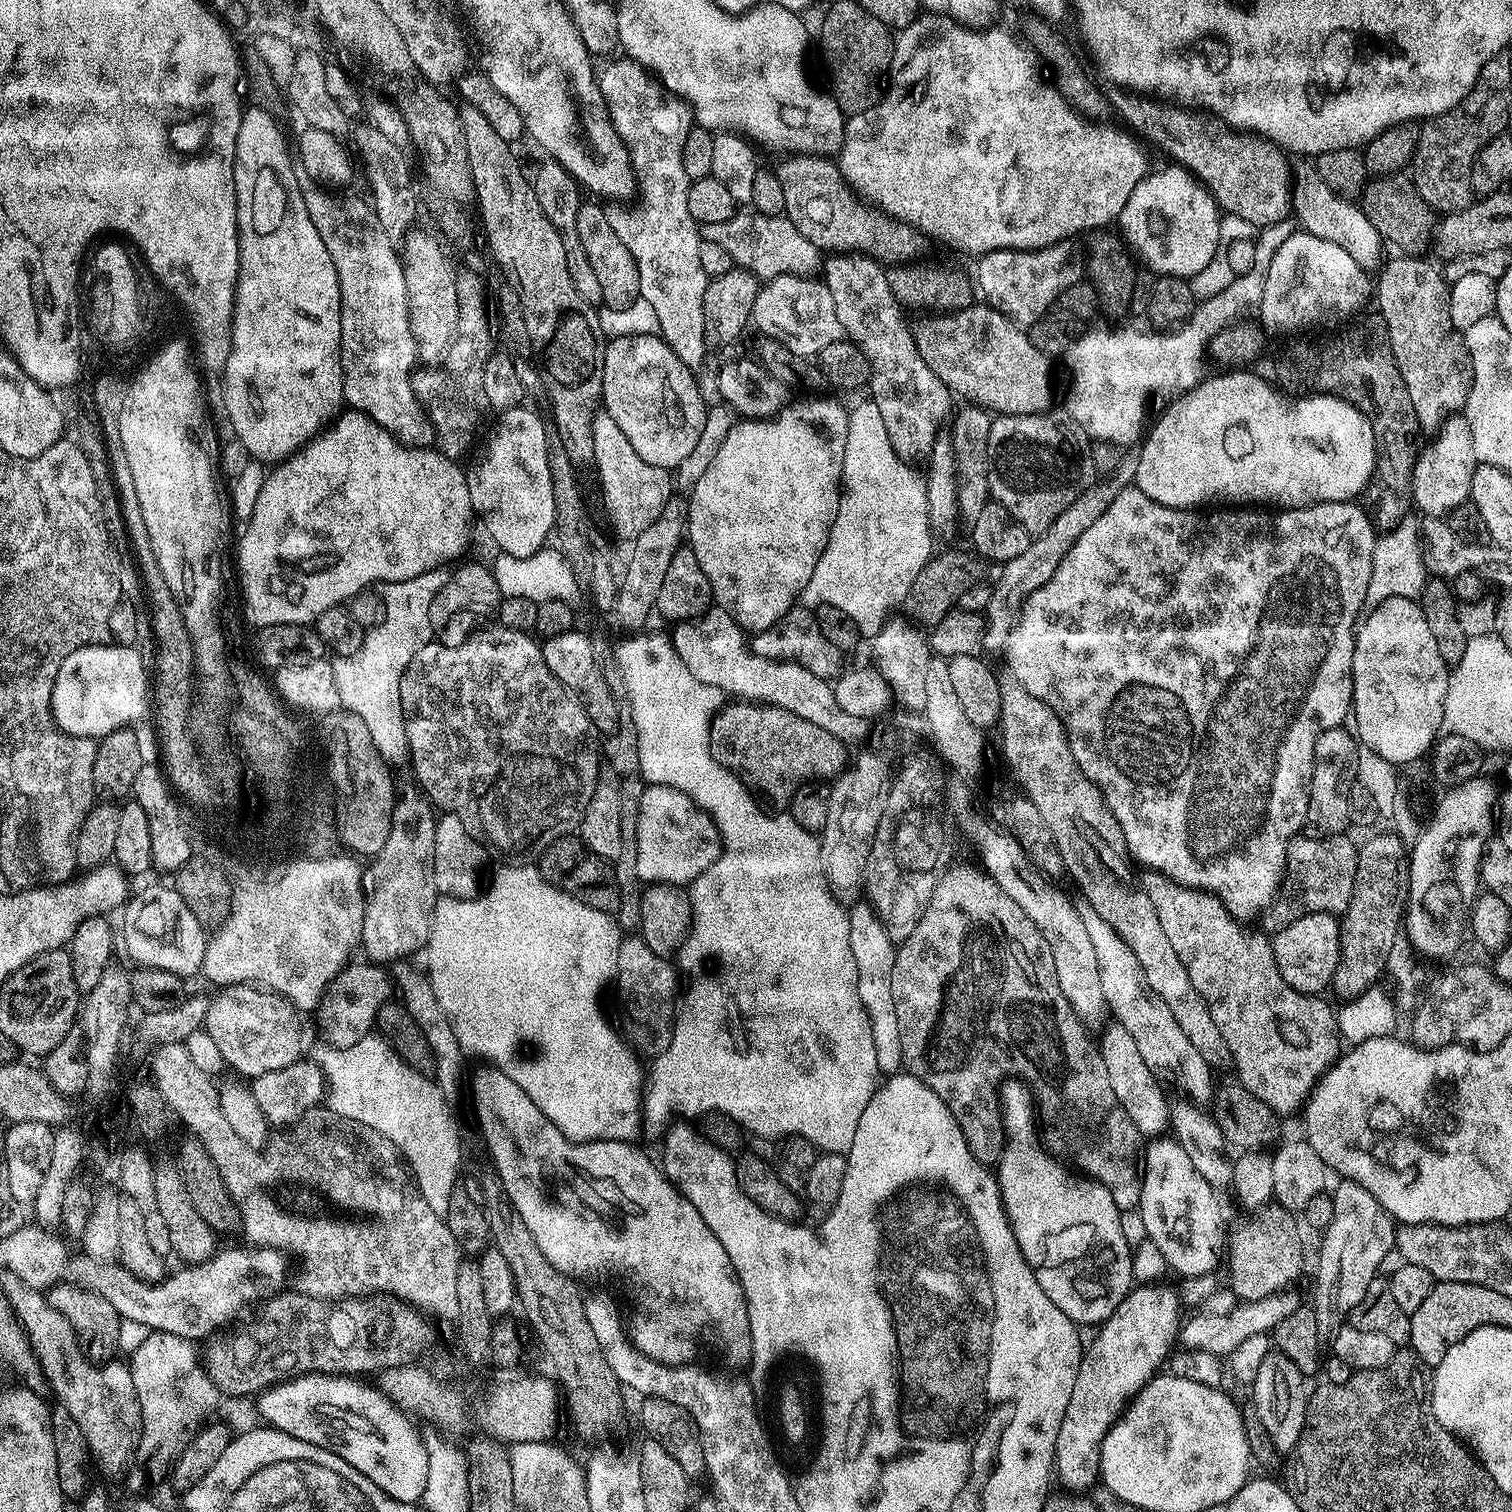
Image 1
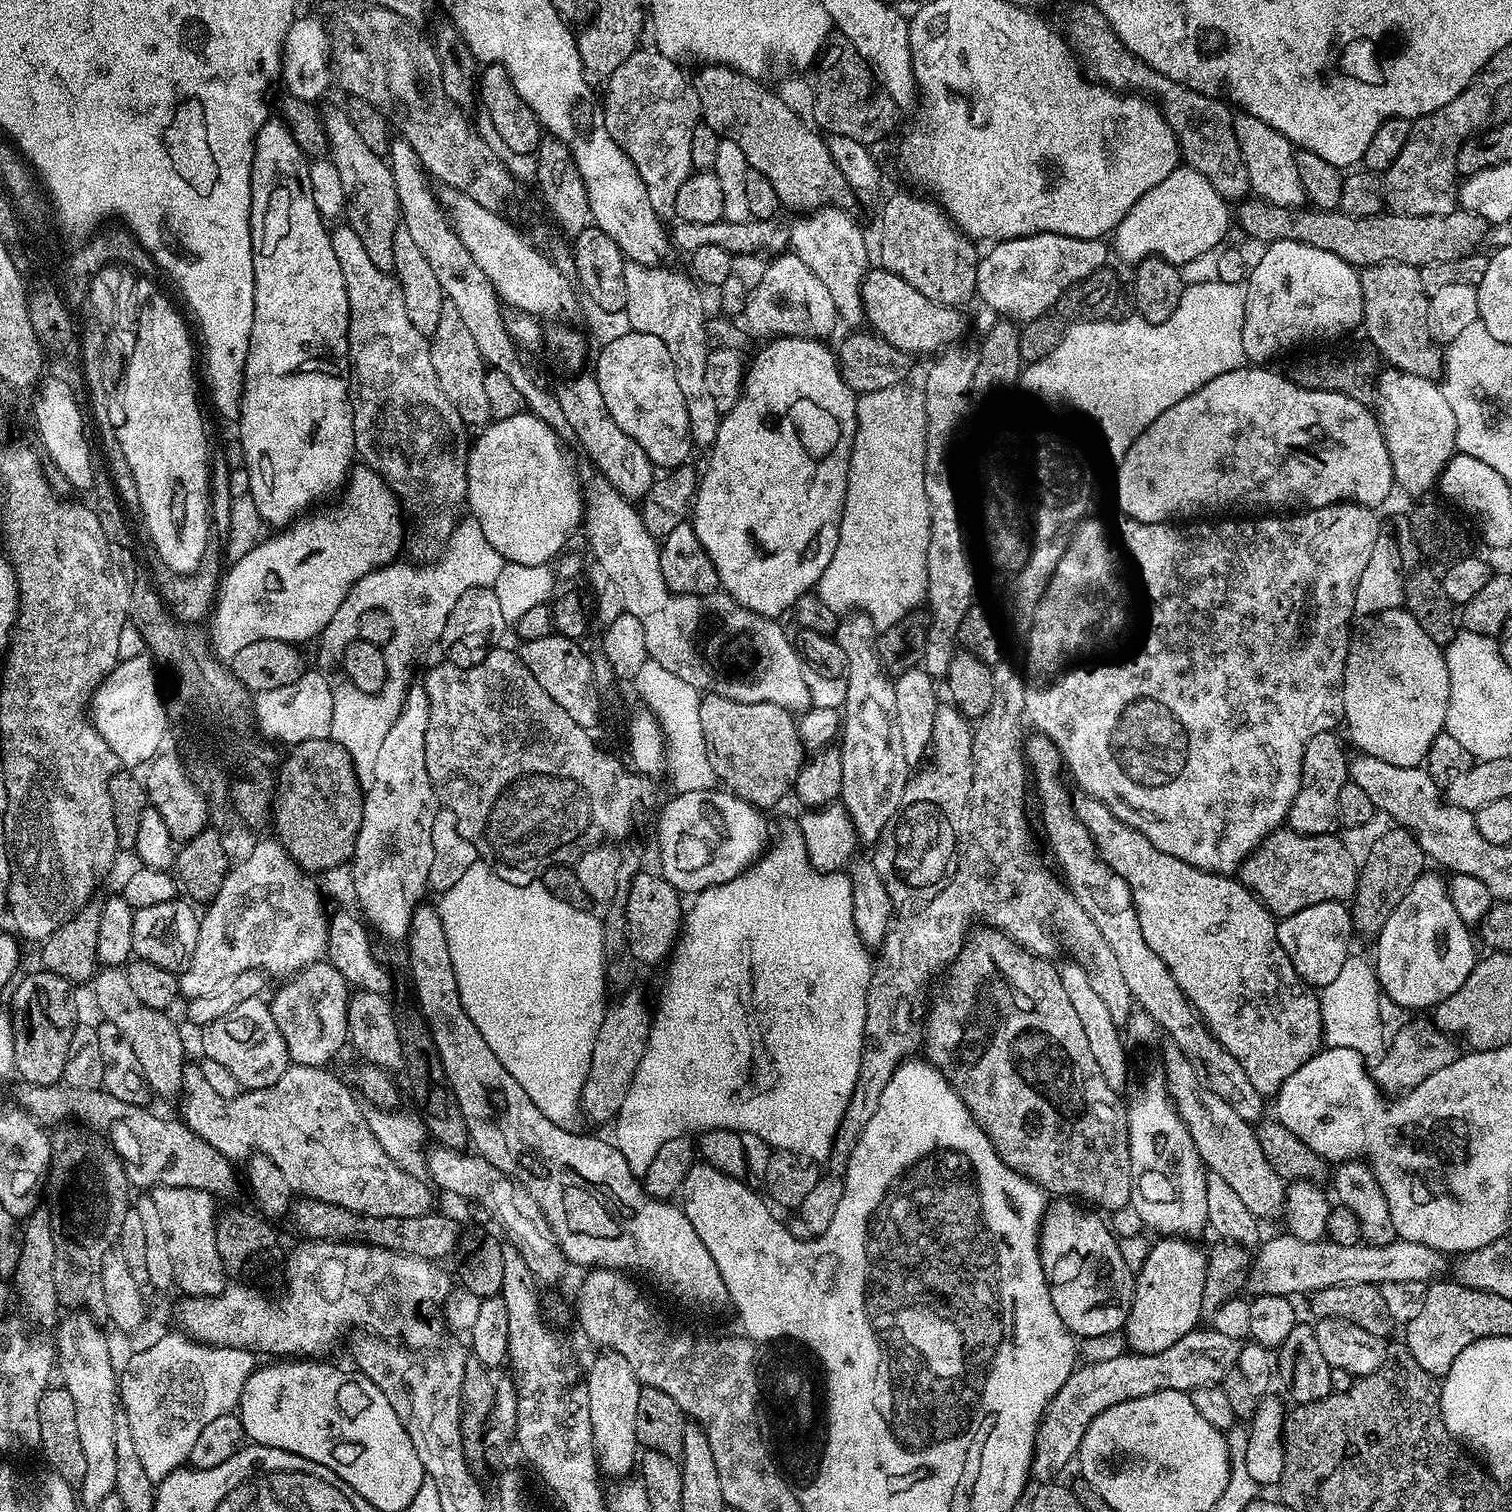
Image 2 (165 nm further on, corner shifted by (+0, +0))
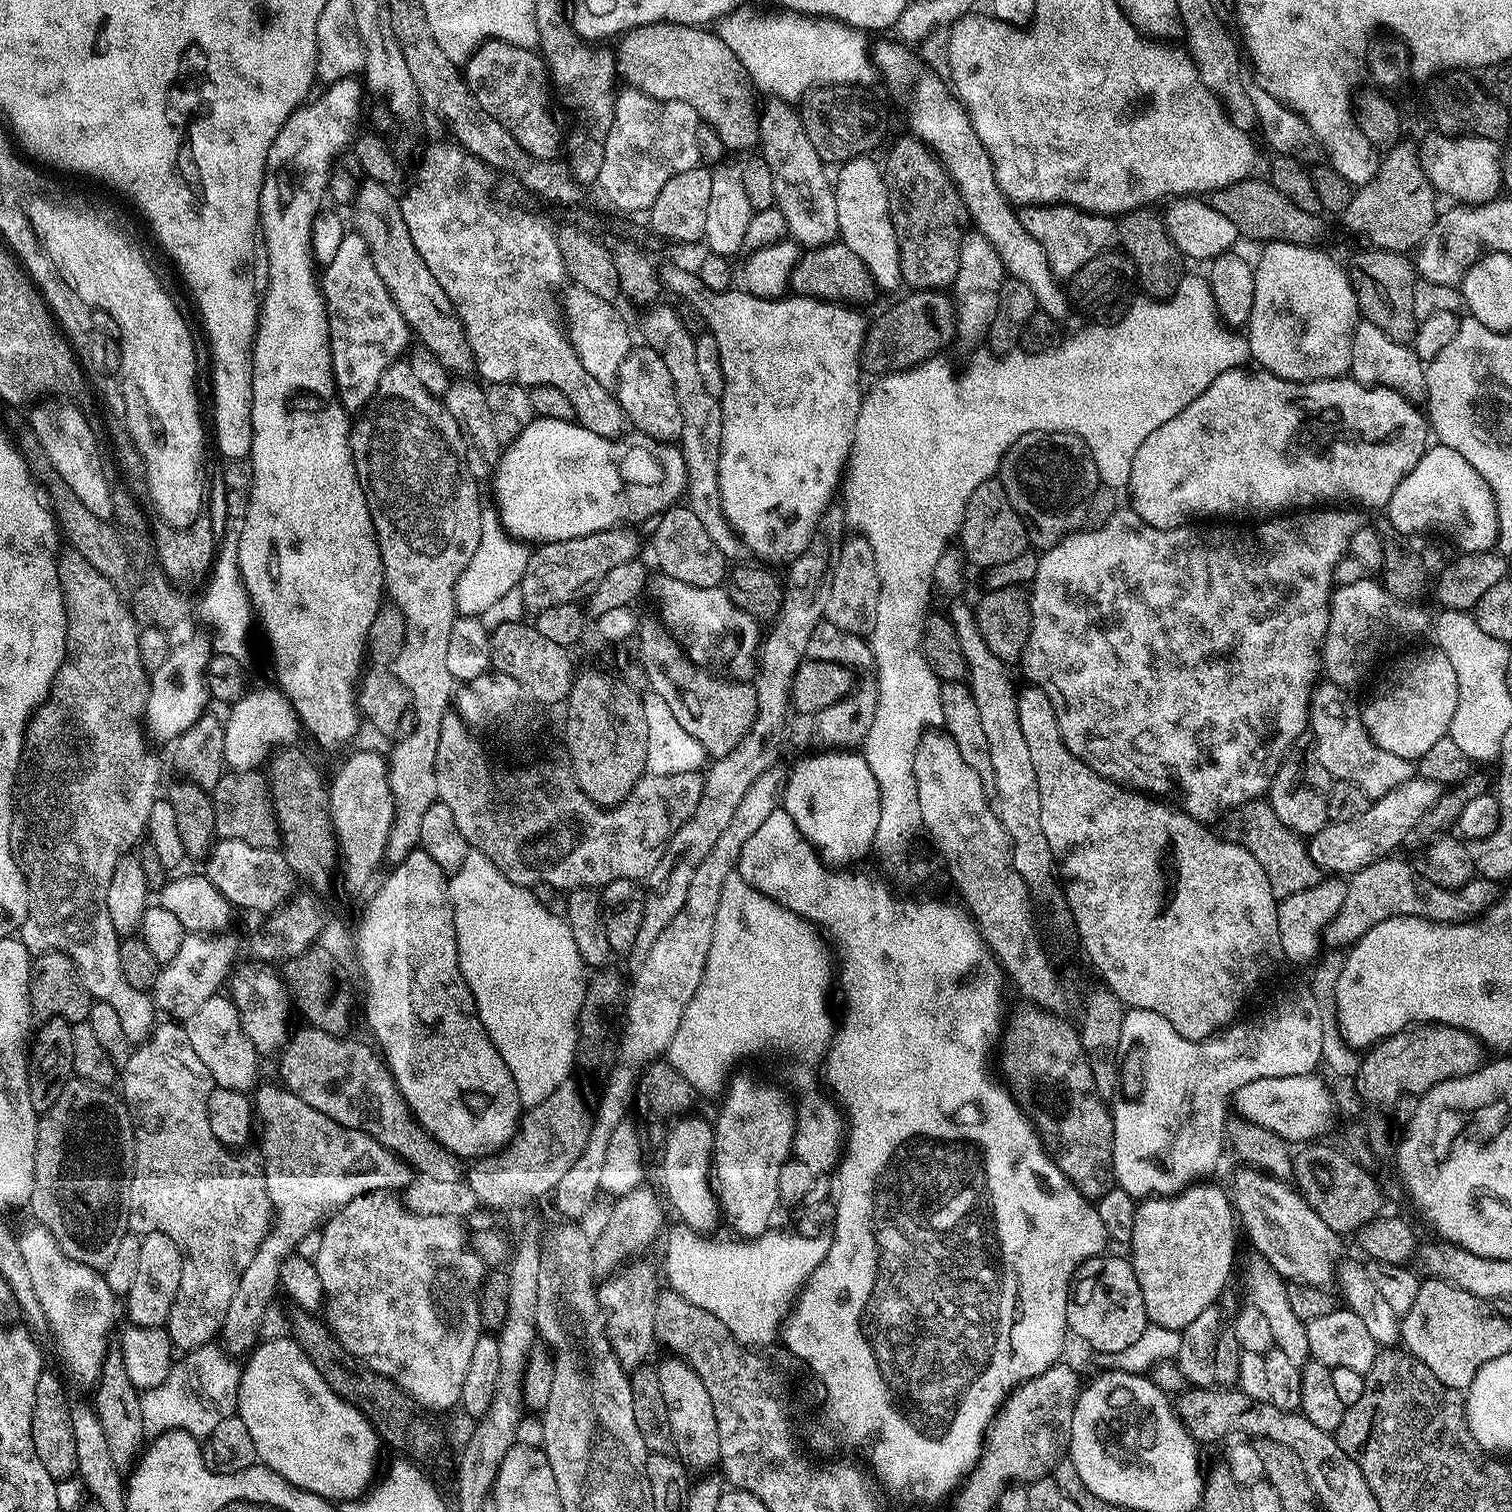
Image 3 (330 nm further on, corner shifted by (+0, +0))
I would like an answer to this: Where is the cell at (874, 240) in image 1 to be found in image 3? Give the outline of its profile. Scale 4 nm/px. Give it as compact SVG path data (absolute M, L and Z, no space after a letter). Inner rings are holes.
M644 24L641 28L633 28L623 37L624 42L618 48L618 68L621 75L628 79L627 83L633 88L640 89L659 100L677 100L694 106L703 123L709 124L722 138L725 149L740 152L743 148L757 147L761 139L760 121L758 119L758 104L756 108L757 89L752 87L752 79L746 74L742 62L722 42L722 38L715 31L704 26L691 24Z

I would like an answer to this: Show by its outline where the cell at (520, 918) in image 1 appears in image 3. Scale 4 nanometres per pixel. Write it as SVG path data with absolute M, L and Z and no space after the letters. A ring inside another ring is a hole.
M469 850L466 854L466 862L462 864L457 872L451 873L448 880L448 897L452 903L452 913L454 914L454 930L456 931L456 949L458 950L458 962L462 970L462 978L466 978L466 986L470 986L470 994L474 994L476 1009L480 1015L482 1026L494 1042L498 1054L502 1054L502 1062L510 1070L514 1078L514 1086L518 1086L518 1098L525 1109L536 1108L558 1086L569 1079L568 1076L576 1064L576 1053L578 1051L578 1025L580 1023L580 1008L584 1004L584 985L586 983L586 965L584 959L578 954L578 946L574 946L574 934L570 934L570 926L563 915L555 916L538 897L535 891L529 890L525 885L510 882L500 873L498 866L486 858L486 854L475 850Z

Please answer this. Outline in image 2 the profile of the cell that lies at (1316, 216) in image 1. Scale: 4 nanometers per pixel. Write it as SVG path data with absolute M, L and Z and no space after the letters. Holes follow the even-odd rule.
M1240 112L1232 117L1232 129L1248 171L1251 191L1261 200L1268 200L1274 206L1299 209L1305 203L1302 178L1298 178L1298 166L1294 155L1294 145L1278 130L1266 126L1248 112Z

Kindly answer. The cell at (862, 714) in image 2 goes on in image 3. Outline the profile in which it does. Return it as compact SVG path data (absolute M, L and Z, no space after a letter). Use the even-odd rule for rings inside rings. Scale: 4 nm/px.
M860 536L852 539L854 540L848 540L841 546L840 557L835 557L830 577L830 598L826 602L824 614L831 624L838 626L838 630L868 638L874 630L874 622L878 622L878 566L874 562L874 550L870 550L868 540Z

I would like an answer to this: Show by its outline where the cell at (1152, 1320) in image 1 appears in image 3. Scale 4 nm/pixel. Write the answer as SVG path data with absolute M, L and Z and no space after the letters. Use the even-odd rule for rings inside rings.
M1201 1182L1178 1196L1149 1198L1137 1207L1130 1263L1136 1271L1142 1302L1151 1323L1181 1333L1194 1322L1194 1318L1198 1318L1198 1314L1202 1314L1202 1310L1206 1310L1206 1306L1219 1301L1236 1260L1236 1228L1238 1232L1238 1220L1229 1193L1215 1188L1212 1182Z

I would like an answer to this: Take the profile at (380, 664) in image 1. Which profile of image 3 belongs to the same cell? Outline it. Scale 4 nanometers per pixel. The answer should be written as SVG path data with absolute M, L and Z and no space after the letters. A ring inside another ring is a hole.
M492 506L481 509L482 536L474 558L459 576L455 586L455 602L461 615L482 616L486 610L494 606L498 599L510 590L519 587L527 568L529 551L523 543L510 537L500 522L499 511Z

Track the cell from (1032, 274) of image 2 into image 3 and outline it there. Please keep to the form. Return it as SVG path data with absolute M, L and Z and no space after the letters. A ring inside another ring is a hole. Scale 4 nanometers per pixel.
M1049 204L1047 206L1024 206L1018 215L1022 226L1042 246L1048 255L1050 270L1057 280L1071 280L1090 258L1101 256L1103 252L1111 252L1120 243L1118 223L1111 216L1097 216L1095 212L1083 212L1081 208L1072 208L1068 204Z

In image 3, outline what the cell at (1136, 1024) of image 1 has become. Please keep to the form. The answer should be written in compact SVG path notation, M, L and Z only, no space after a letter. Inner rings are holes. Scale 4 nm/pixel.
M1247 1166L1232 1180L1230 1199L1239 1223L1252 1239L1251 1247L1261 1252L1285 1281L1315 1288L1331 1285L1344 1250L1341 1233L1330 1230L1295 1187L1275 1176Z

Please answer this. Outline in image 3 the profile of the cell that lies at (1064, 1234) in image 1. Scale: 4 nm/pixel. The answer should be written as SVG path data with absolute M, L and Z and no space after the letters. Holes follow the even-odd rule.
M1099 1254L1083 1260L1068 1294L1067 1331L1085 1340L1096 1354L1126 1350L1126 1346L1133 1344L1150 1323L1136 1271L1125 1257L1123 1260L1120 1256L1110 1255Z

